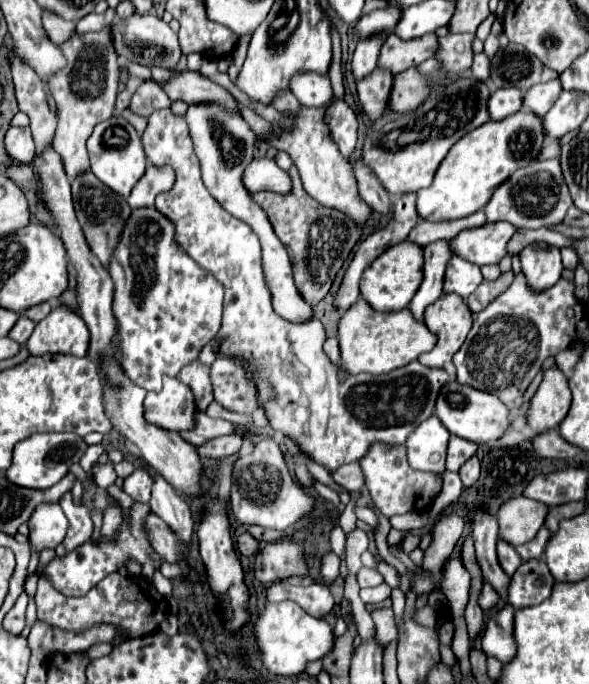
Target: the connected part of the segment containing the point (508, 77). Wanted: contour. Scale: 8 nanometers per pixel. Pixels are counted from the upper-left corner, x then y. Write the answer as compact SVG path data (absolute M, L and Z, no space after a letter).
M523 47L515 53L507 49L499 49L495 57L491 57L491 83L493 87L519 87L521 91L527 91L529 87L537 83L545 83L549 79L555 79L557 73L549 67L543 67L535 55L527 53Z

